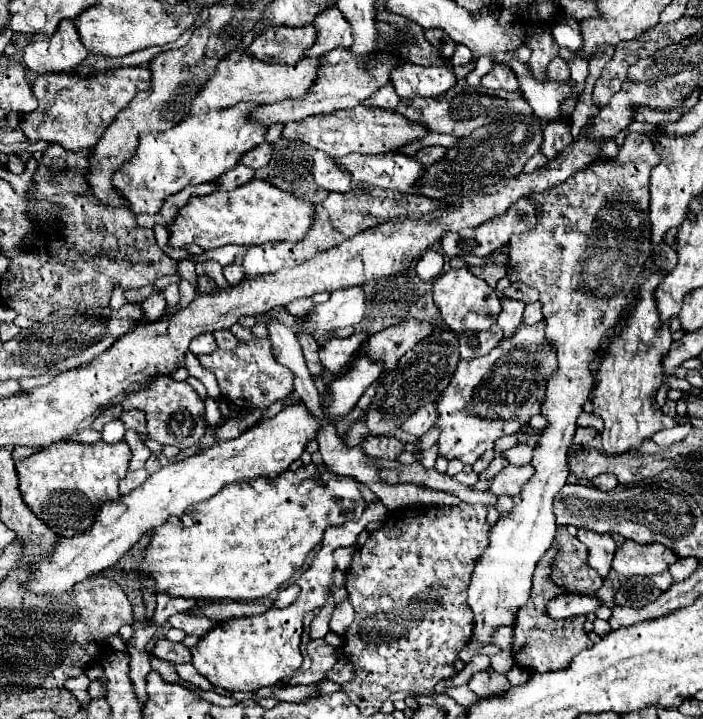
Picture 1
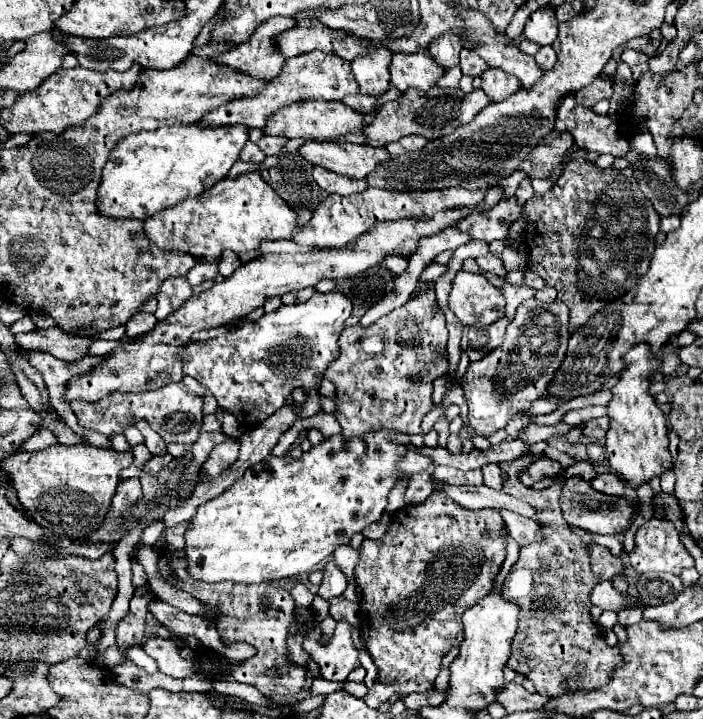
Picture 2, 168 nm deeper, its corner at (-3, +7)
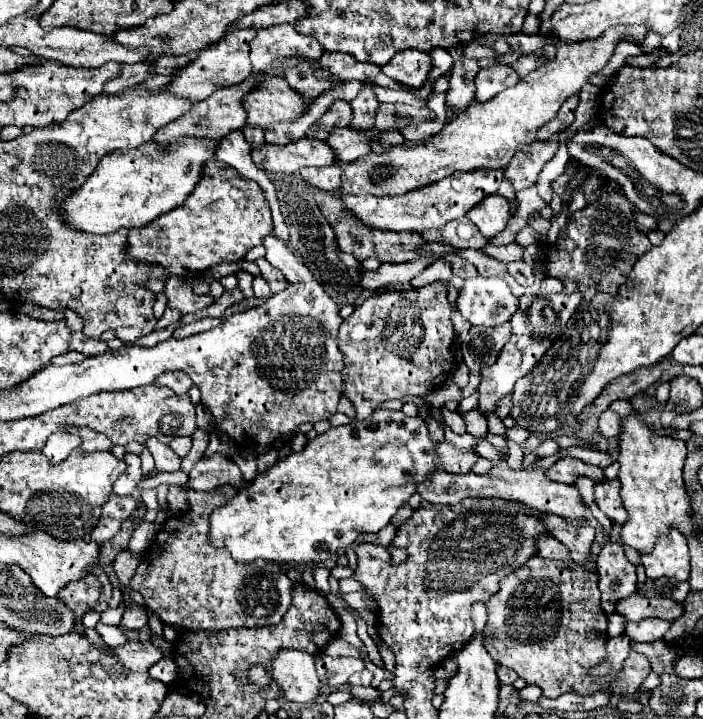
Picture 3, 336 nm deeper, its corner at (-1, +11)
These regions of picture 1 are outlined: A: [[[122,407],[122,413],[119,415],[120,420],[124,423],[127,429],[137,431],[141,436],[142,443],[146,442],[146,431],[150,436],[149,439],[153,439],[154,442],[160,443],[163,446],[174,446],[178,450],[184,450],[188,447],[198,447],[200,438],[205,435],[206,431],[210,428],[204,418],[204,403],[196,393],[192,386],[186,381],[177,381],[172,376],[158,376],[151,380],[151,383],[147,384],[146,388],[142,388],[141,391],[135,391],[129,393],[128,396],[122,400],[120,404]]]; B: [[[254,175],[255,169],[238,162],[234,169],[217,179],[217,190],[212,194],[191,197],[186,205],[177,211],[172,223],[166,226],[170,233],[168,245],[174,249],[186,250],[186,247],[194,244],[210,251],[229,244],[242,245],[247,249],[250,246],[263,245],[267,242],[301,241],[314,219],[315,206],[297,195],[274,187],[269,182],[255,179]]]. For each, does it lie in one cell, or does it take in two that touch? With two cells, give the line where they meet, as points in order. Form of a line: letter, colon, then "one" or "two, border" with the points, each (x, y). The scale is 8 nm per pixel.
A: two, border (123, 412), (130, 409), (139, 410), (145, 418), (147, 430)
B: two, border (253, 178), (232, 189), (217, 190)

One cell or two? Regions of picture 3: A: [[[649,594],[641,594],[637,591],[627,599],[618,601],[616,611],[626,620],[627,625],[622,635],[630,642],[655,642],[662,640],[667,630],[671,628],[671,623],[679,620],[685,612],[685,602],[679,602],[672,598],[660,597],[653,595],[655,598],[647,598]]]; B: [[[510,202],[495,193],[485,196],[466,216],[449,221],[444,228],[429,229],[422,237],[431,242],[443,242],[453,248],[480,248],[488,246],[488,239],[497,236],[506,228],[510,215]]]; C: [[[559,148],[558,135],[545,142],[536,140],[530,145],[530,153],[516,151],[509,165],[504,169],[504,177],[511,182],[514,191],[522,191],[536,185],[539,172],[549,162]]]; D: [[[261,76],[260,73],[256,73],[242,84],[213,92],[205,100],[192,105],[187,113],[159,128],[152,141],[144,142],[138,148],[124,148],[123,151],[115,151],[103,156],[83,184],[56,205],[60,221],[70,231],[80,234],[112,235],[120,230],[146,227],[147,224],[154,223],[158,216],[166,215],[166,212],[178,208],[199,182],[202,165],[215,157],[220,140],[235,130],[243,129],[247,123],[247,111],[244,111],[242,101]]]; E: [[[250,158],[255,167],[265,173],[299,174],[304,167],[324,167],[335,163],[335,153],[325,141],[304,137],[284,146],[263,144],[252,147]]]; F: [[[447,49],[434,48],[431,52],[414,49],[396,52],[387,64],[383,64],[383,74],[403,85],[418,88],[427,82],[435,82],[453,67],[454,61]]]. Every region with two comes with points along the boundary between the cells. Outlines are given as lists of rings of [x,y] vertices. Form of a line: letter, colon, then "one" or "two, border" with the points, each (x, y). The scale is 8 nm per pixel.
A: two, border (627, 621), (659, 618), (665, 619), (670, 623)
B: two, border (467, 215), (468, 219), (487, 239)
C: one
D: two, border (152, 141), (168, 144), (179, 138), (191, 136), (205, 138), (216, 144)
E: one
F: two, border (428, 52), (430, 67), (427, 70), (426, 80)

